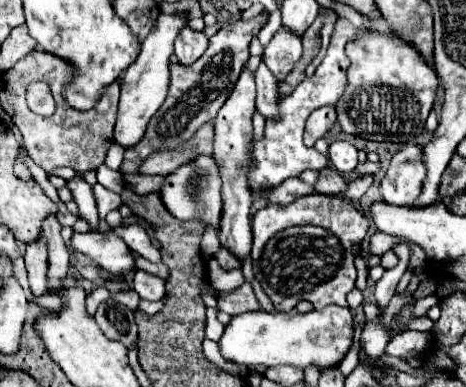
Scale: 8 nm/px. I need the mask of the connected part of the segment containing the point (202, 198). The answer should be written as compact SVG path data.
M199 155L197 159L193 159L187 165L181 165L177 171L173 171L167 177L167 181L161 187L161 199L169 209L169 213L173 213L173 217L183 221L199 217L201 221L205 221L205 225L213 225L217 229L217 221L221 217L219 189L221 189L221 181L219 181L219 175L215 173L213 157Z

